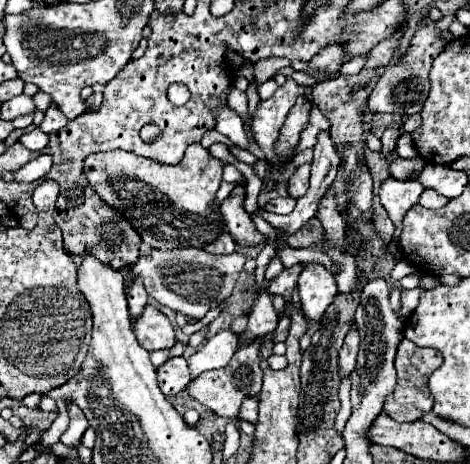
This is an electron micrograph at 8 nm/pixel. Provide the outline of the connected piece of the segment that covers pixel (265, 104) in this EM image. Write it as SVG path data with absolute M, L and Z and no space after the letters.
M287 79L287 83L281 85L271 99L259 103L251 129L253 129L257 145L265 153L267 161L275 161L275 147L273 147L275 137L277 137L279 127L283 125L289 109L295 105L297 97L301 97L301 95L309 97L311 87L301 87L293 79Z

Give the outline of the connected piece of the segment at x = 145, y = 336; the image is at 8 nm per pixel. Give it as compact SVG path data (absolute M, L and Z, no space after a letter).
M151 305L143 307L143 313L135 321L131 321L131 327L135 337L147 351L167 349L175 343L171 321L167 319L167 315L163 315L159 309Z

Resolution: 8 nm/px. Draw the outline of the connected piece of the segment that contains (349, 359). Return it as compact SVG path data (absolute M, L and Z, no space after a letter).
M353 325L353 329L349 329L345 343L339 351L339 369L341 369L341 377L349 375L351 369L355 367L355 357L357 357L357 349L359 349L359 333L357 327Z

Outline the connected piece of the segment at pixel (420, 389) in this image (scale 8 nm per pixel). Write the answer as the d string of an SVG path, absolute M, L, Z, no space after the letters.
M403 339L397 357L395 357L395 369L397 369L397 387L395 391L387 397L383 411L393 417L395 421L415 421L421 419L425 413L431 411L431 393L427 393L427 377L443 363L443 357L435 349L423 349L411 343L409 339Z

